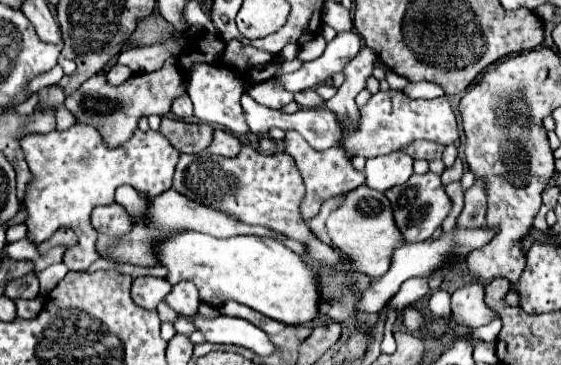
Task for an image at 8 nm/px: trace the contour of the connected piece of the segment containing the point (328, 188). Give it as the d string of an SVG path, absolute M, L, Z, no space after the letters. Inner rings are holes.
M287 131L285 133L285 151L295 159L297 167L301 171L301 177L305 181L305 187L307 187L305 203L301 203L303 219L317 215L317 211L325 199L345 193L345 191L353 191L355 187L365 183L365 173L353 169L351 159L345 159L345 153L339 147L333 147L329 151L313 151L309 147L309 143L297 131Z

